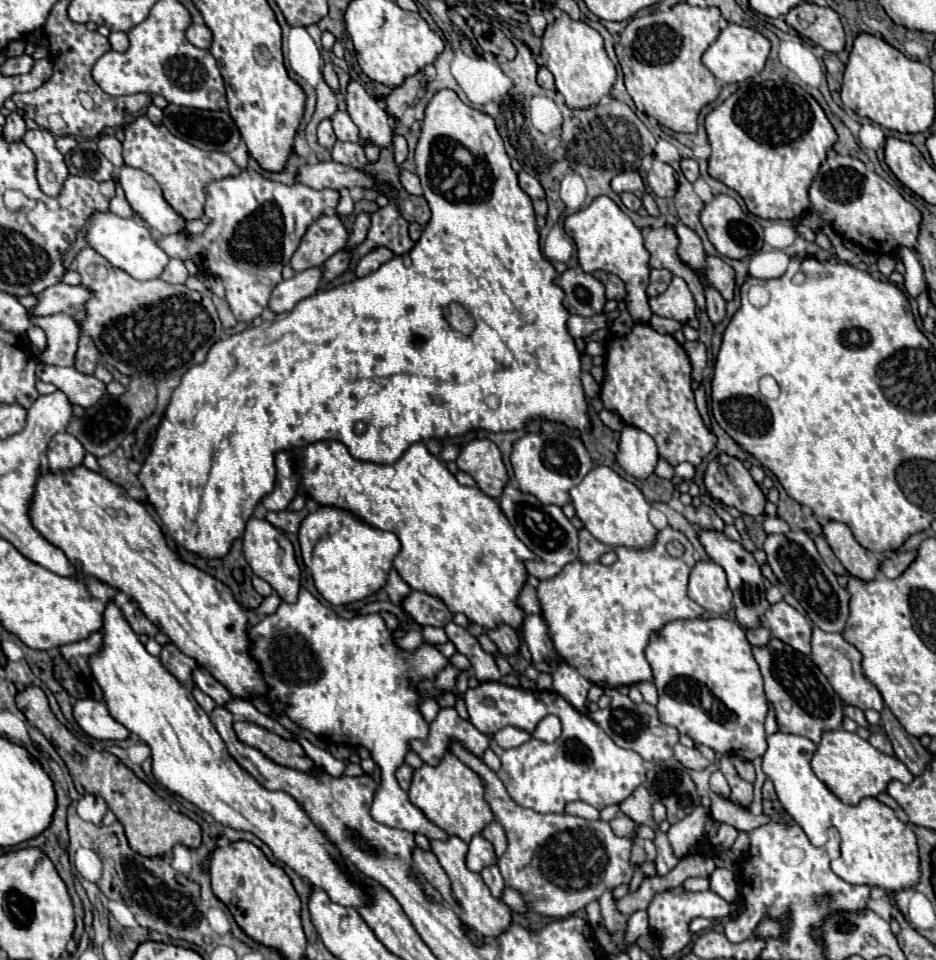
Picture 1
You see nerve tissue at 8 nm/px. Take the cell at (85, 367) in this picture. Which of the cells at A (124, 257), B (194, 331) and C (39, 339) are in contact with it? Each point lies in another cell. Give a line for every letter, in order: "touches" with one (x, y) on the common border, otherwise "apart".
A: apart
B: touches (92, 342)
C: apart

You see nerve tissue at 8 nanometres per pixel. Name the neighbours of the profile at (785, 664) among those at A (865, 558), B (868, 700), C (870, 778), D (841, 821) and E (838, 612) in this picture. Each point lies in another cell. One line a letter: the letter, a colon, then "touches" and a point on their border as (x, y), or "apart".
A: apart
B: touches (827, 680)
C: touches (827, 730)
D: touches (799, 735)
E: apart

